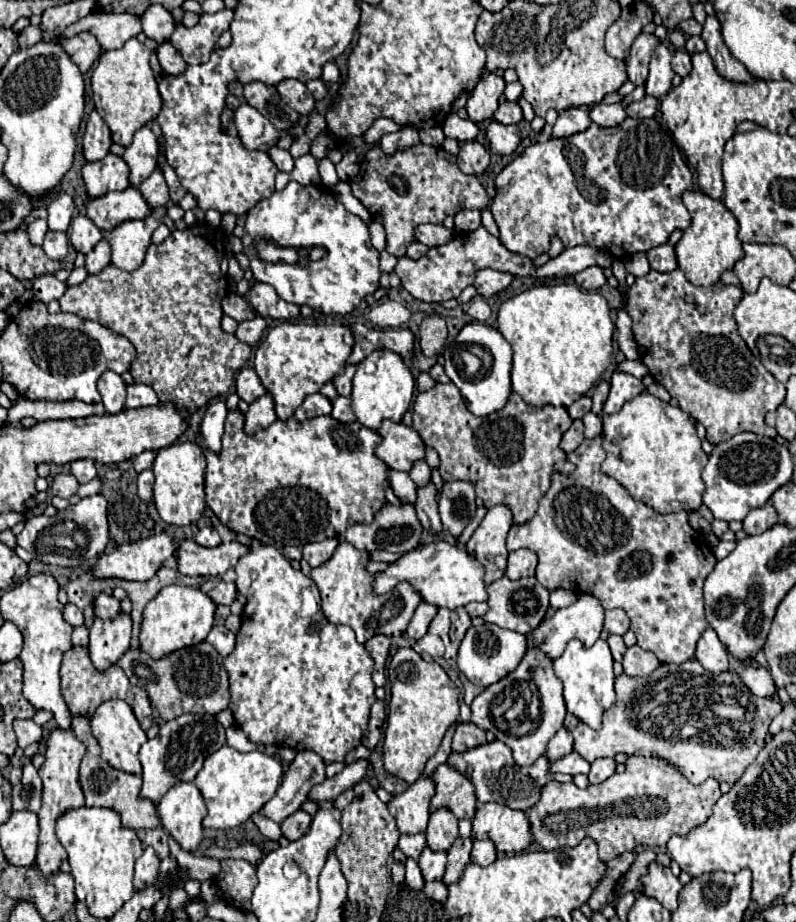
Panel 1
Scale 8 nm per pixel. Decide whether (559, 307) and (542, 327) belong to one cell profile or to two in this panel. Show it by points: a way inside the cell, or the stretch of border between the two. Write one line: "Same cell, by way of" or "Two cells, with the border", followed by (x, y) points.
Same cell, by way of (549, 318)

